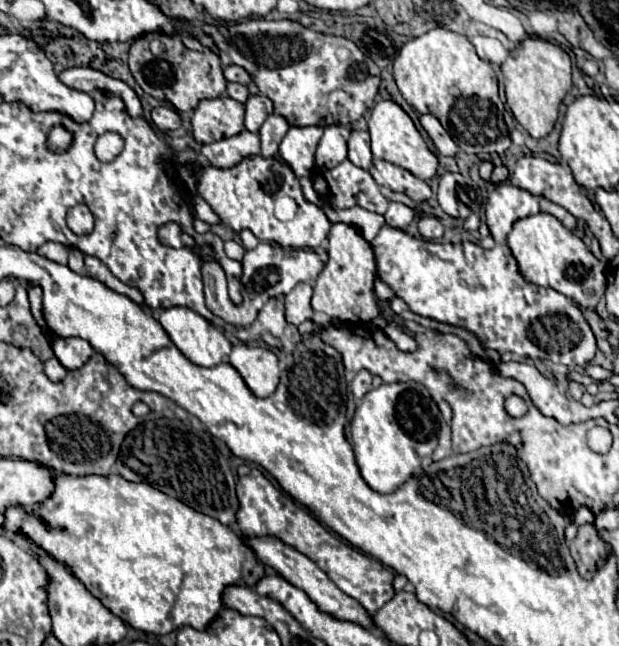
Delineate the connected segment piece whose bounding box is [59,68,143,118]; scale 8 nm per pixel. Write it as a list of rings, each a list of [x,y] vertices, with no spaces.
[[[69,68],[69,70],[59,74],[59,80],[65,86],[75,88],[79,92],[93,92],[95,88],[111,92],[113,96],[123,100],[131,118],[139,118],[143,114],[143,108],[141,108],[141,102],[139,102],[137,94],[125,82],[115,80],[115,78],[111,78],[103,72],[97,72],[93,68]]]

